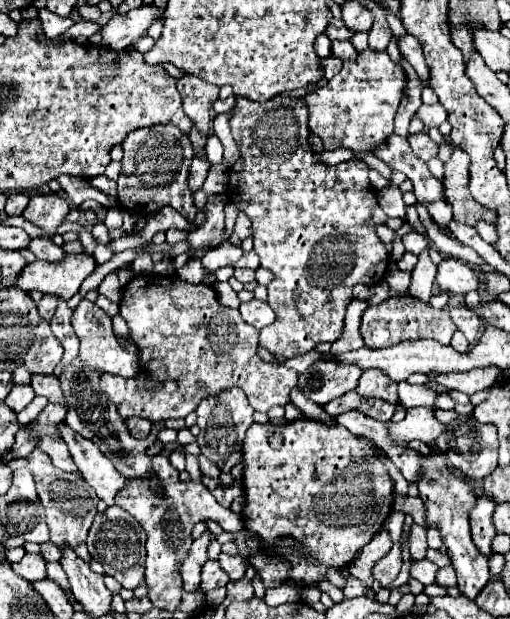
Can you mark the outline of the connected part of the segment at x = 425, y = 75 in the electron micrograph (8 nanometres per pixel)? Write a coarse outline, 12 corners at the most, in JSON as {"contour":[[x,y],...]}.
{"contour":[[406,34],[398,48],[424,84],[430,82],[420,42]]}

